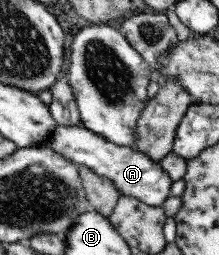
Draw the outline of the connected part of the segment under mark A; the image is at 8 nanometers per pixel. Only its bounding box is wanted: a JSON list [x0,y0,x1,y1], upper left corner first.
[46,125,172,207]

